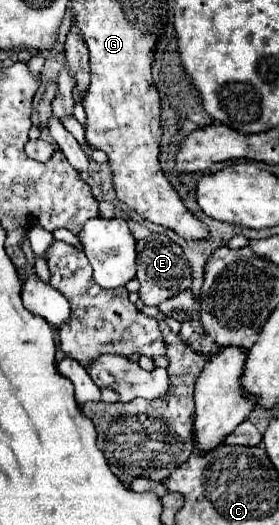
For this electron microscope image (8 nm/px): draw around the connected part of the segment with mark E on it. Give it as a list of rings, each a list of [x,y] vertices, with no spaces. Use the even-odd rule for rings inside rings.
[[[150,233],[148,239],[136,243],[136,279],[140,281],[140,299],[144,305],[160,305],[184,289],[190,289],[190,263],[186,263],[182,247],[168,239],[168,235]]]

